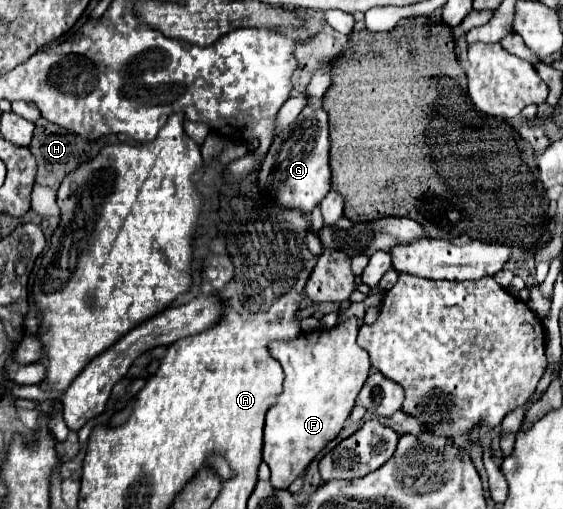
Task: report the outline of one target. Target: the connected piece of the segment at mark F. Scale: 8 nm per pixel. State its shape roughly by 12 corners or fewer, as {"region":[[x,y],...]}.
{"region":[[357,318],[271,342],[263,460],[287,488],[371,372]]}

